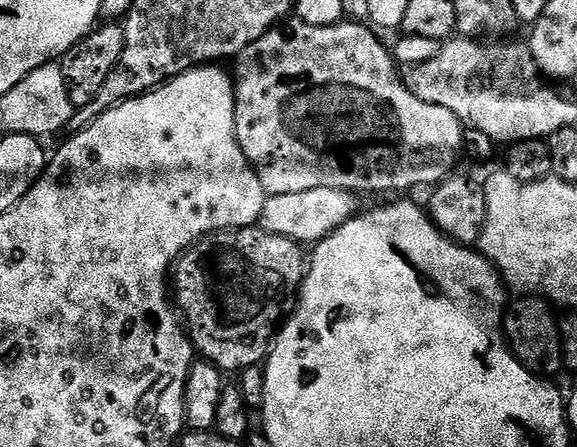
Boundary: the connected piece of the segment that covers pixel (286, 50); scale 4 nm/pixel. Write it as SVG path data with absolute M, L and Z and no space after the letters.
M289 21L284 25L272 27L259 41L249 43L235 56L235 133L247 161L253 166L253 172L259 177L266 196L283 193L304 193L307 189L343 189L354 193L361 191L409 191L412 187L436 185L450 174L449 171L463 155L463 128L459 117L451 109L419 101L415 93L407 89L402 72L394 56L377 40L378 32L364 23L342 21L330 27L307 25L300 21Z

